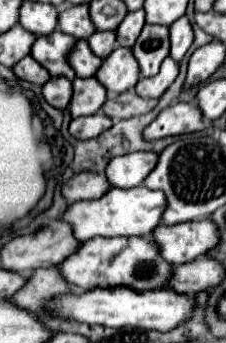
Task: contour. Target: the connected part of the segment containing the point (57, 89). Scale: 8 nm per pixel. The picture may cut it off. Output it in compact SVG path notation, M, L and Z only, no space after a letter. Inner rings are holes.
M51 77L43 87L41 93L45 97L45 101L53 107L65 109L69 105L71 99L71 81L67 77Z

